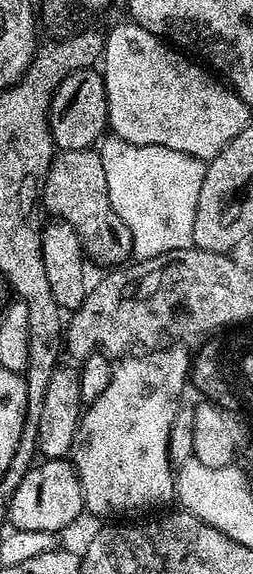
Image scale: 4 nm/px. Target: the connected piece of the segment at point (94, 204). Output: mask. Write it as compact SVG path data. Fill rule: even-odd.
M96 149L54 153L41 196L44 209L49 209L54 219L65 222L78 234L84 255L90 263L98 262L104 268L116 268L130 261L133 252L131 228L127 228L127 224L119 220L119 212L111 208L103 160Z

